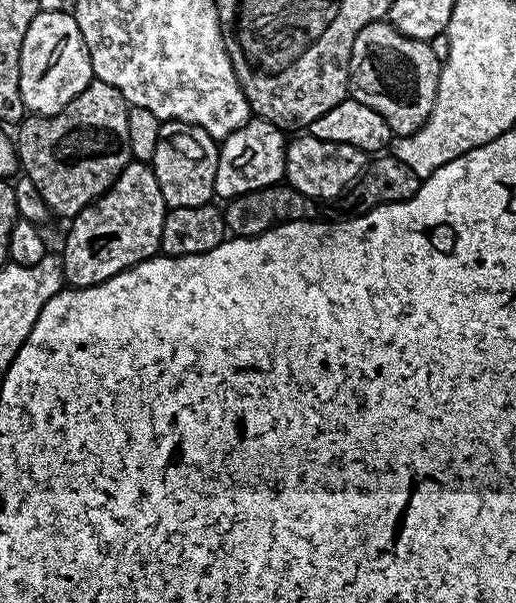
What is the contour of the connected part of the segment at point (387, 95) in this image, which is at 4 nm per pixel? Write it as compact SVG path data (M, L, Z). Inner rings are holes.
M387 21L372 23L359 29L351 49L348 98L375 109L394 136L410 135L425 124L435 105L441 64L428 41L407 37Z

